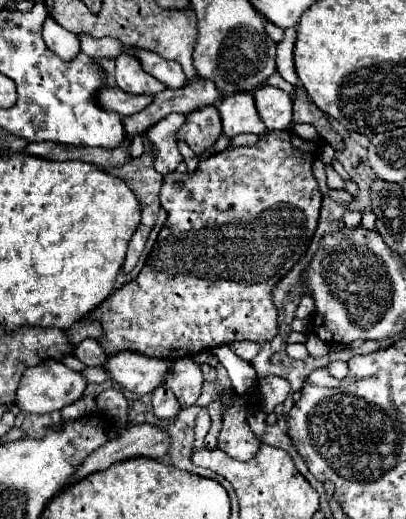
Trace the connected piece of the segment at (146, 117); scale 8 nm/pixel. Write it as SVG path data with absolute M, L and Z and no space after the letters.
M195 78L193 82L189 82L189 86L185 86L181 90L163 90L161 94L155 96L155 100L143 112L137 112L133 116L123 118L125 132L131 138L135 134L145 132L149 126L163 120L171 112L189 114L197 108L217 104L217 100L221 96L223 94L215 86L215 82L205 80L205 78Z

